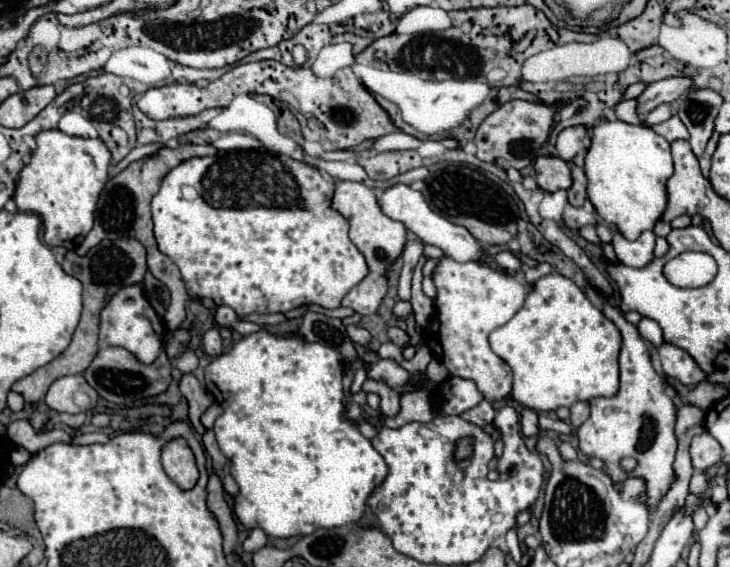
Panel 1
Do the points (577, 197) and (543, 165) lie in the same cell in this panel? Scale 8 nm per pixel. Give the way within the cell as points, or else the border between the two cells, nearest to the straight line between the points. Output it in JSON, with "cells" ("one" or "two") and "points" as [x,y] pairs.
{"cells":"two","points":[[566,190],[569,190],[572,185],[570,163]]}

